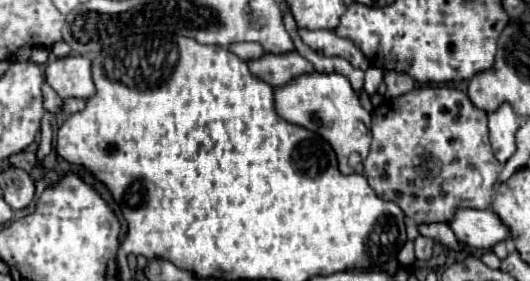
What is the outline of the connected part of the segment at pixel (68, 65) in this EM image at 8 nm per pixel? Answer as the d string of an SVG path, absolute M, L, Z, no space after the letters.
M85 55L55 59L47 67L47 83L61 97L89 99L91 95L95 95L95 85L91 79L91 59Z

